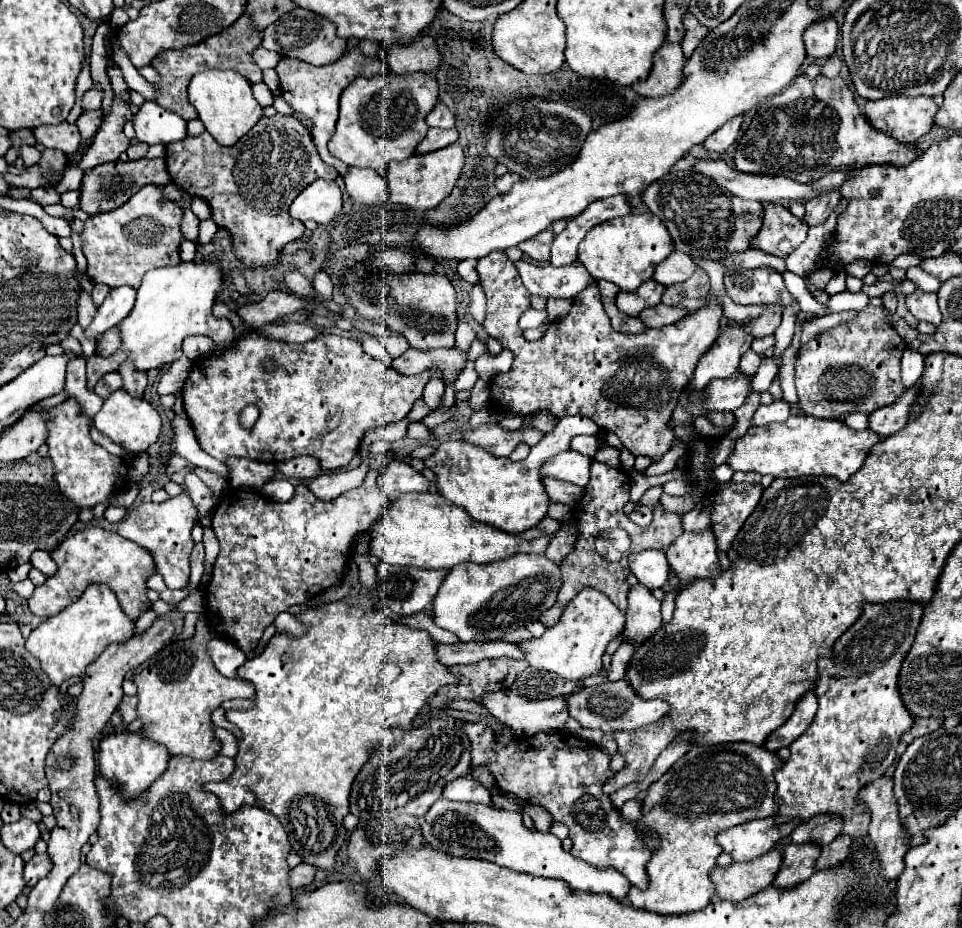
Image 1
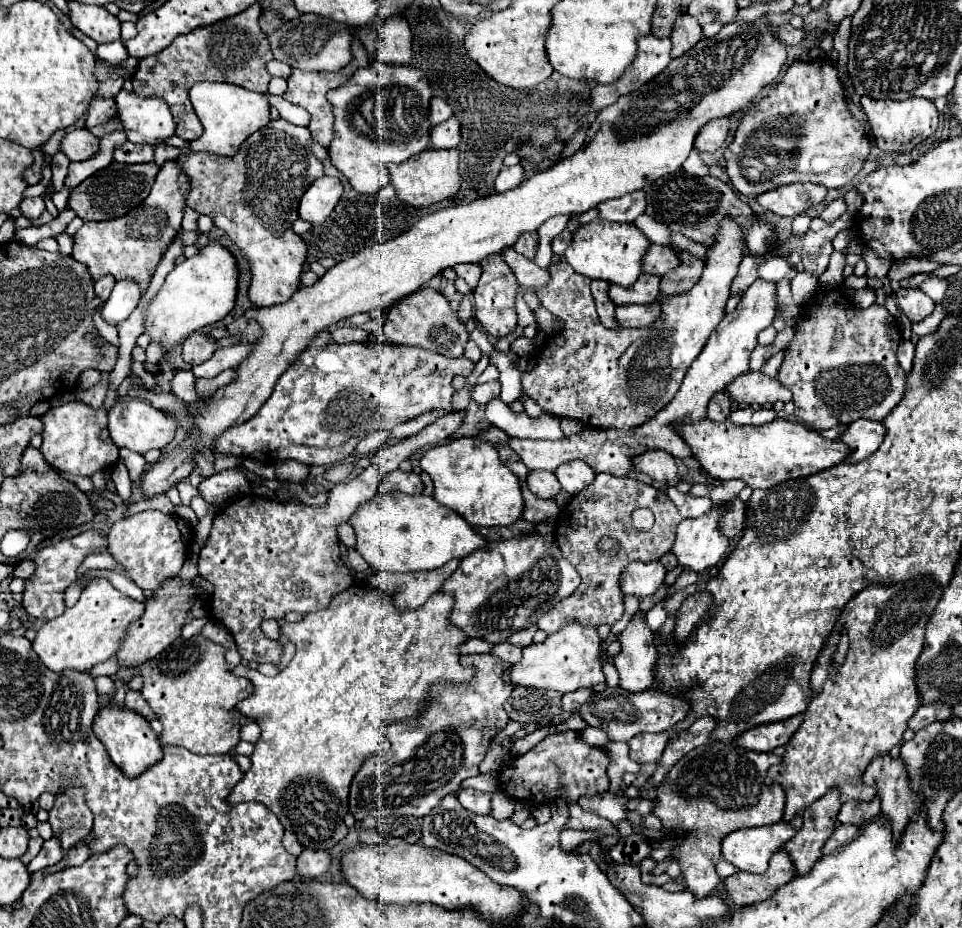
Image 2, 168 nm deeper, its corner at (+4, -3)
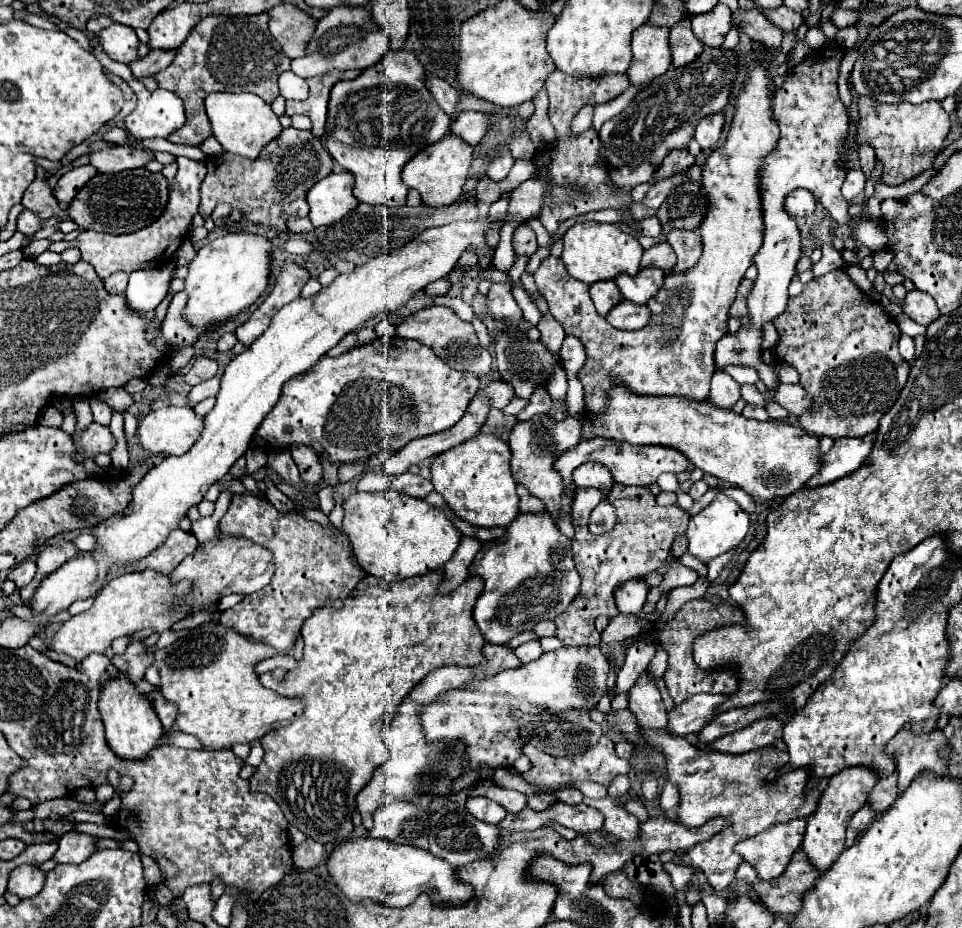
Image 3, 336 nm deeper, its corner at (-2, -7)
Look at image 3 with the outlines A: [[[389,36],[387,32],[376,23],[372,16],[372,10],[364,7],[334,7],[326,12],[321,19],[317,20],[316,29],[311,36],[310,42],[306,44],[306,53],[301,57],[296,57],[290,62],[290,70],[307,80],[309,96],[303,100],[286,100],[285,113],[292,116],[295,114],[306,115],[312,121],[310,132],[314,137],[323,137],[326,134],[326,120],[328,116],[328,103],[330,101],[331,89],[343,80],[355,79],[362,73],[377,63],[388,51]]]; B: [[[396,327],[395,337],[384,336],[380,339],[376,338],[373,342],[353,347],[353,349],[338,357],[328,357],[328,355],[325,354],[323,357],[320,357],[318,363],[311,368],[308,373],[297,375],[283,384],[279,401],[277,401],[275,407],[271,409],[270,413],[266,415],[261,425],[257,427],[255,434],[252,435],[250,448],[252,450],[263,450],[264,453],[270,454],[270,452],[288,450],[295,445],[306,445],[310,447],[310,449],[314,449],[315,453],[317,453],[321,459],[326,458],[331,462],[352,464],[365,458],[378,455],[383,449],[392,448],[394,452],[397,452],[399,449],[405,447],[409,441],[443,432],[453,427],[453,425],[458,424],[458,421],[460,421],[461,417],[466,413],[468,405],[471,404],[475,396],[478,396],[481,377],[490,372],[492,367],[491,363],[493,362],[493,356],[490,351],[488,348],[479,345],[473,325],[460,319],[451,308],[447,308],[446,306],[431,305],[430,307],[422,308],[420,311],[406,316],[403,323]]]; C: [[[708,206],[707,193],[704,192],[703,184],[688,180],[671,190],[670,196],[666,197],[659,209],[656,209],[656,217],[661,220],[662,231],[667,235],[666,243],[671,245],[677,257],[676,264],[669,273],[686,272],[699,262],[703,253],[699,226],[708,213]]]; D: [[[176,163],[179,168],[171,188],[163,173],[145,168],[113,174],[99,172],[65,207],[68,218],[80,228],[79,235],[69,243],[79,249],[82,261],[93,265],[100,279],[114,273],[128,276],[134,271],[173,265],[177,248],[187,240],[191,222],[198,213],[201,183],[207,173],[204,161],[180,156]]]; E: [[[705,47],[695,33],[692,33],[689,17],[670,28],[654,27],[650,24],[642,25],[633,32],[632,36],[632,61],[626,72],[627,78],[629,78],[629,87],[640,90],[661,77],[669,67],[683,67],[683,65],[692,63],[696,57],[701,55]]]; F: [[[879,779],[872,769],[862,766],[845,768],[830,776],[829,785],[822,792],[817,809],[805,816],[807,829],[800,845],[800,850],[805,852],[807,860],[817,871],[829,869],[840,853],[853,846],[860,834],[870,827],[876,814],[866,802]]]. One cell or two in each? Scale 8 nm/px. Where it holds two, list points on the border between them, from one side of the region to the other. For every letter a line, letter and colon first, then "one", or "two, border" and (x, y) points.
A: two, border (361, 70), (331, 70), (309, 76), (307, 79)
B: two, border (396, 336), (418, 340), (452, 368), (472, 371), (480, 377)
C: two, border (698, 230), (672, 229), (666, 234)
D: two, border (168, 188), (166, 205), (157, 218), (145, 226), (121, 234), (91, 229), (80, 230)
E: two, border (670, 28), (668, 42), (672, 65)
F: two, border (866, 804), (848, 821), (844, 841), (846, 847)

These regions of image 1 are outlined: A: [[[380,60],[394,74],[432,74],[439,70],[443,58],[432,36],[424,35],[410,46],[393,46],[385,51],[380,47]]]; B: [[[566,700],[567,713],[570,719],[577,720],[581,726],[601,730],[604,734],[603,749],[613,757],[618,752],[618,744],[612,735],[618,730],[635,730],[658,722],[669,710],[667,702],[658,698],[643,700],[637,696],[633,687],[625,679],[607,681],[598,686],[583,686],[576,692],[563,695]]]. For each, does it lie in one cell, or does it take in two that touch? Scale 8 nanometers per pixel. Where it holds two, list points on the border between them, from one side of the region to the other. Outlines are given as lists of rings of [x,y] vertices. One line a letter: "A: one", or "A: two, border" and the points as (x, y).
A: one
B: one

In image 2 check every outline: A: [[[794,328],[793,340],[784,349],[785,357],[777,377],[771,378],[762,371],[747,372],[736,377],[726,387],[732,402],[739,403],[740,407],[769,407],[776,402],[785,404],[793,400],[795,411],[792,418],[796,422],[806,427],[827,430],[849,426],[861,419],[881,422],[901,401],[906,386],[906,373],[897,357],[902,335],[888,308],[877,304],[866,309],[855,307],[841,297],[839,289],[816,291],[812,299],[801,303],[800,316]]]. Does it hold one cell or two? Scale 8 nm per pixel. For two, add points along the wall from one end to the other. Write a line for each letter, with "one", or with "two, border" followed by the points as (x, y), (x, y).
A: two, border (776, 378), (790, 391), (792, 399)

